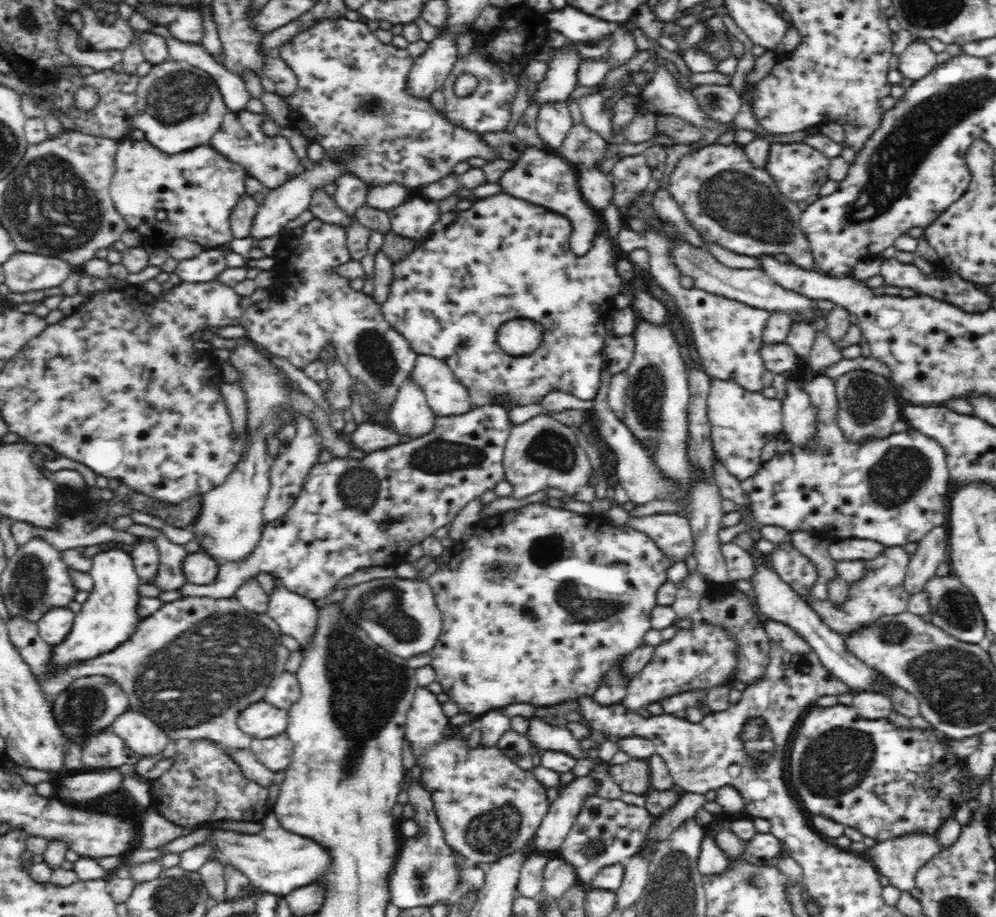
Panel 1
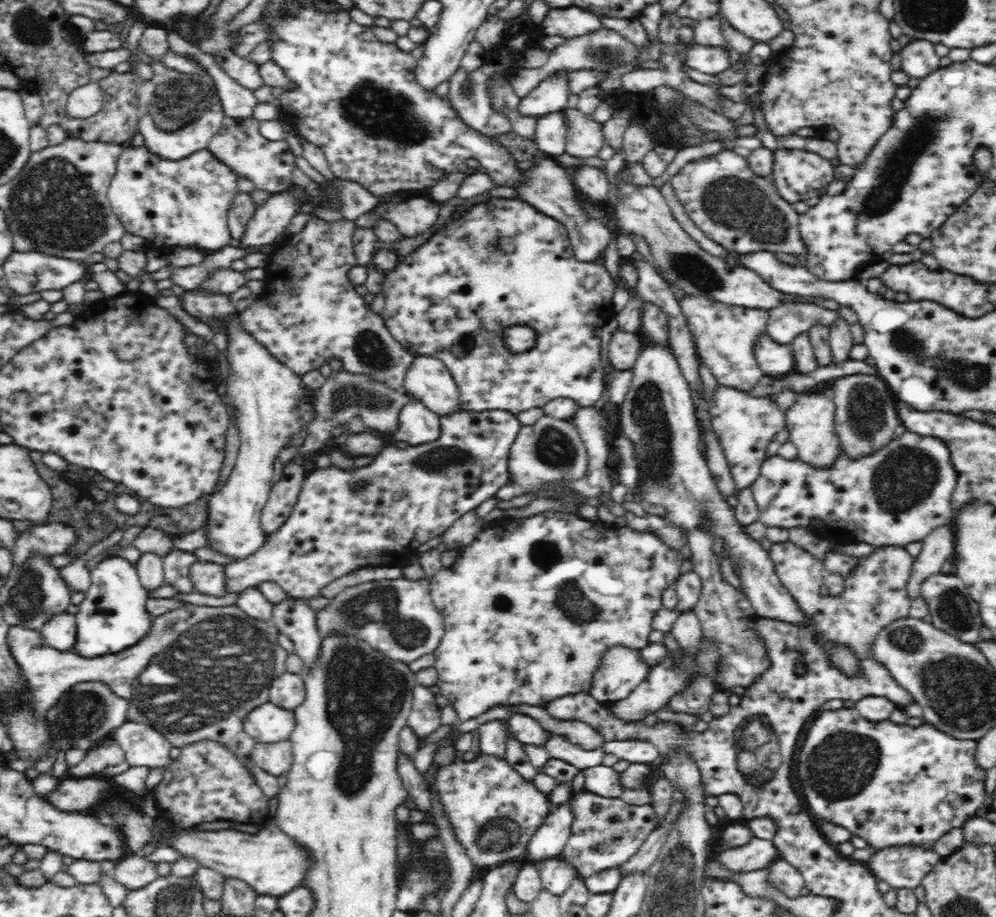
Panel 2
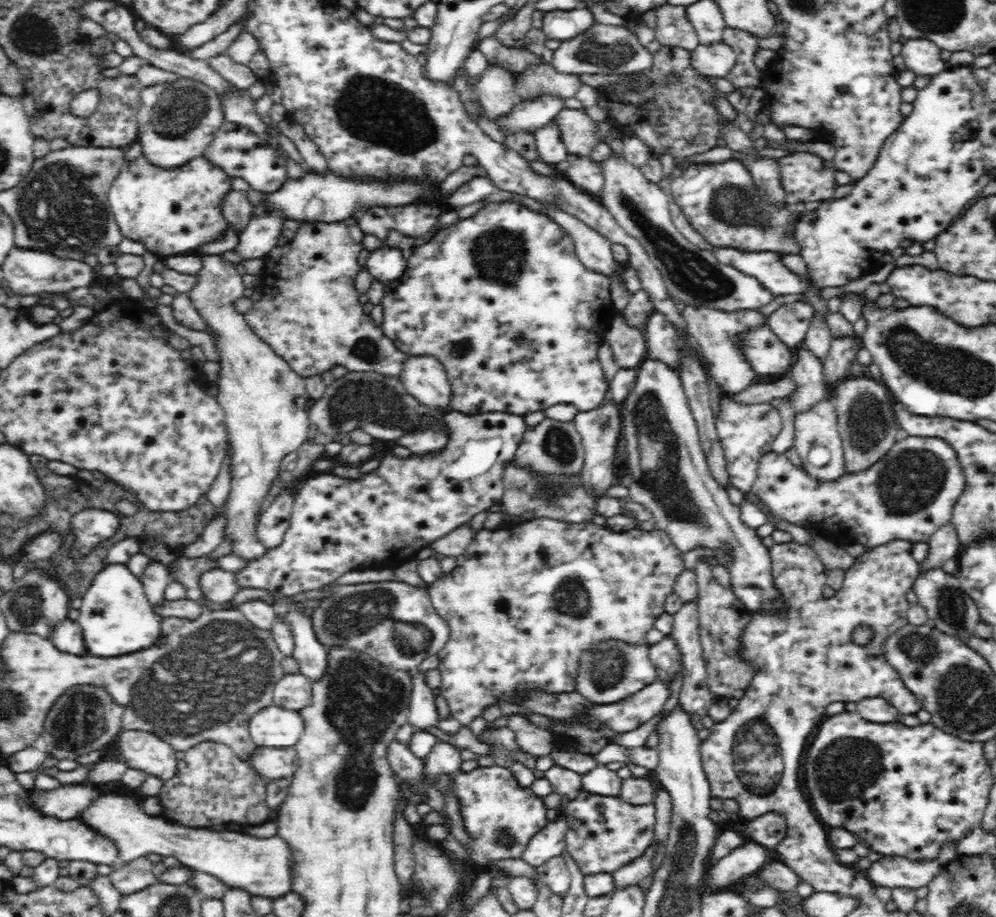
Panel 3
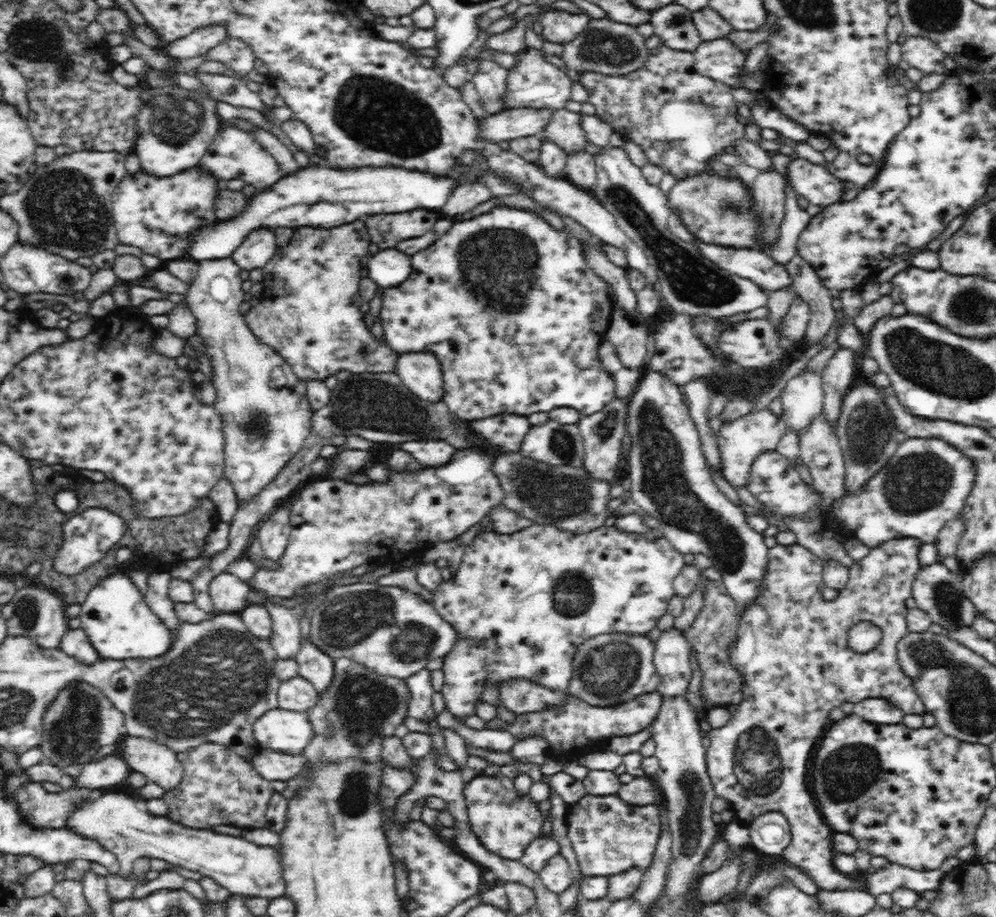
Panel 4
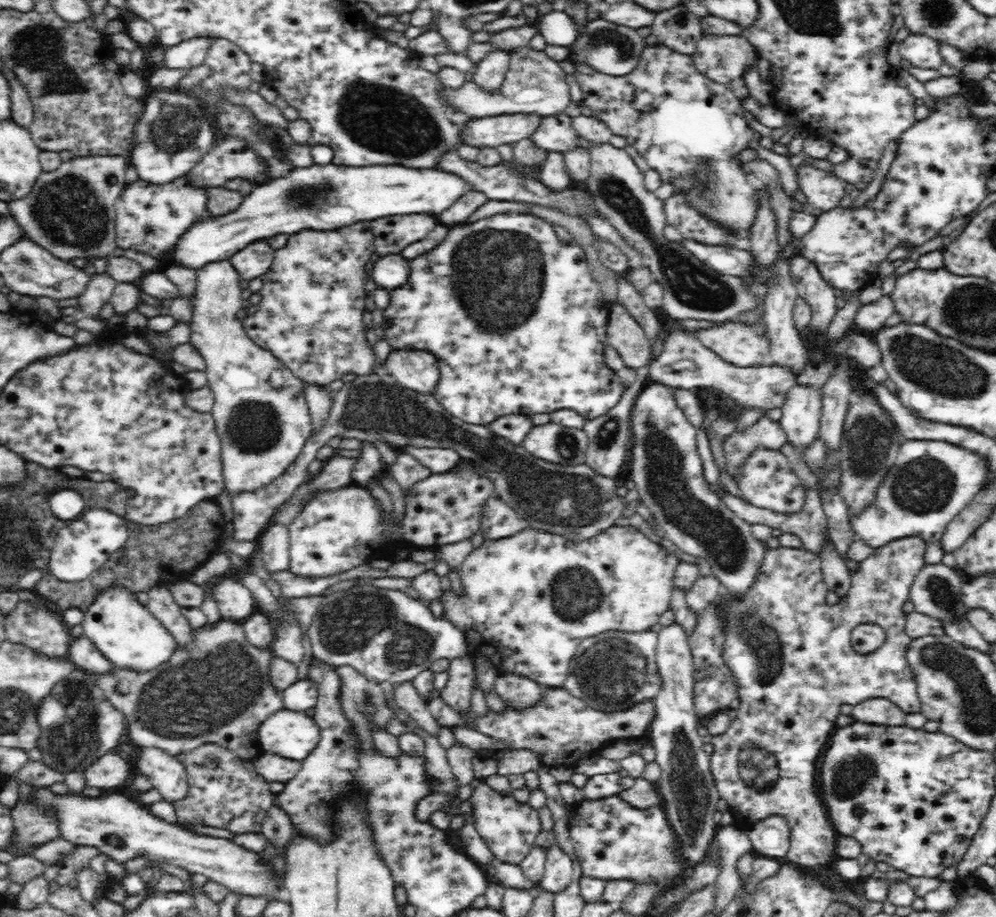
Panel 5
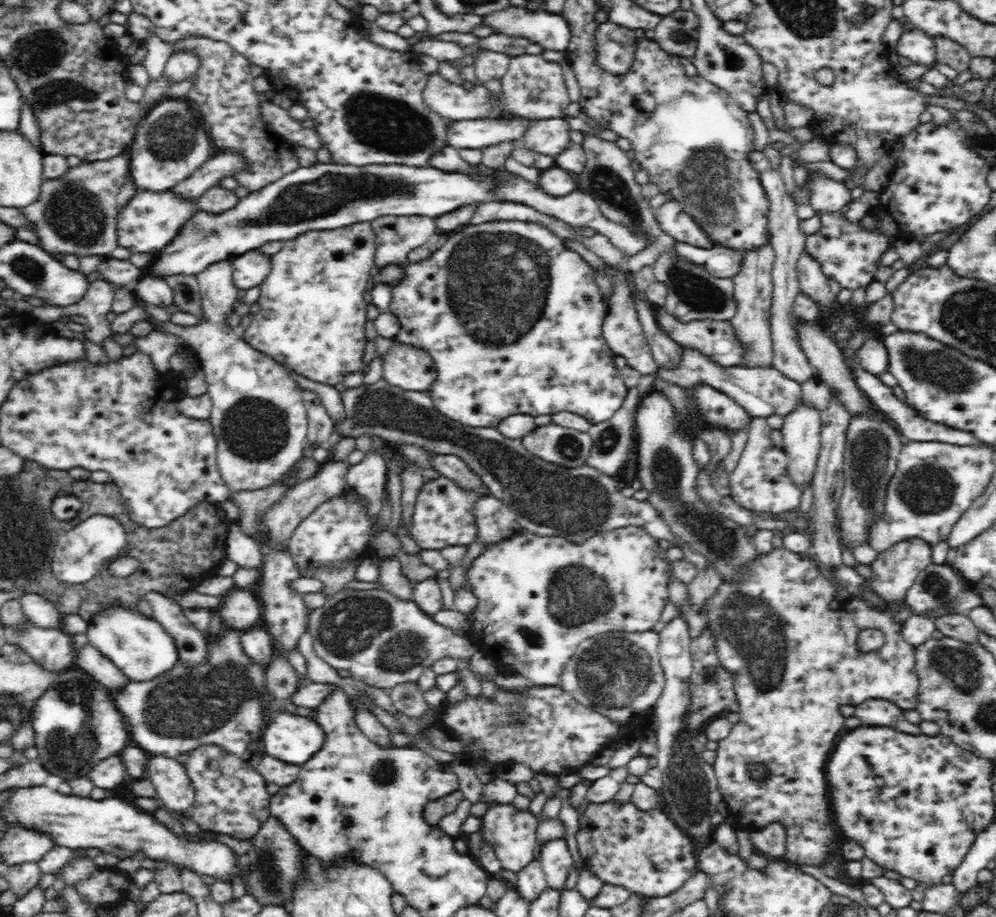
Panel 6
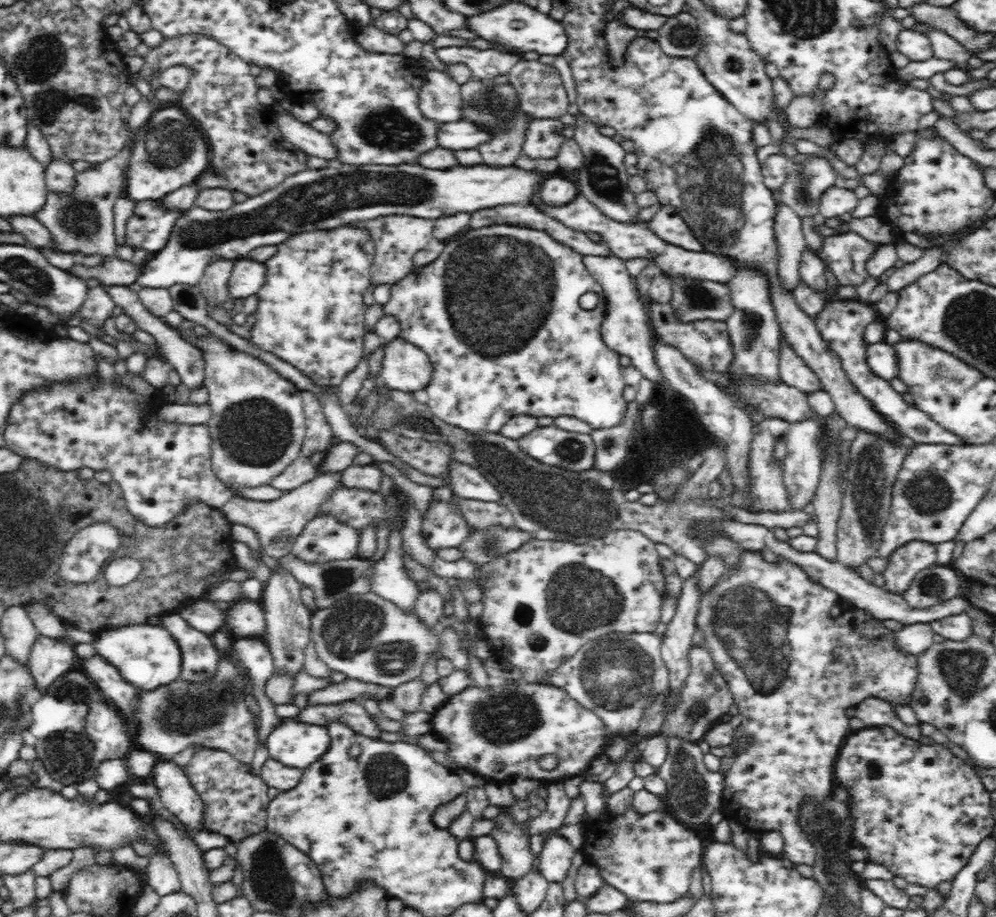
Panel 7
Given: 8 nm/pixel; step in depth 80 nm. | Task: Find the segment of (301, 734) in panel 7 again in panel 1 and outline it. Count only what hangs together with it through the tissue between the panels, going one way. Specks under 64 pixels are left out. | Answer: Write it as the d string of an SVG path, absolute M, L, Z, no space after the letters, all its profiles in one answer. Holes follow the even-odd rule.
M268 702L250 704L237 718L240 729L254 739L267 739L287 732L289 712Z

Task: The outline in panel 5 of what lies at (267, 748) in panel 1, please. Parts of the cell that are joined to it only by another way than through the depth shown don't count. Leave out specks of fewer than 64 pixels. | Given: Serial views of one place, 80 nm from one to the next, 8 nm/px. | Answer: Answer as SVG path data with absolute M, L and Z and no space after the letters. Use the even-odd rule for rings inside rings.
M262 752L252 759L258 774L267 782L288 782L301 769L298 759L282 758L282 755Z

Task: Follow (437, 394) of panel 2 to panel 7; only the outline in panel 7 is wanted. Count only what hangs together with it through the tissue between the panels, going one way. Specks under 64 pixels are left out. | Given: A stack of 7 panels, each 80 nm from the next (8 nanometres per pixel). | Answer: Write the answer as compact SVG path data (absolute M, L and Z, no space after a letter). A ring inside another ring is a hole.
M399 335L382 346L384 360L379 376L390 390L422 394L432 378L427 354Z

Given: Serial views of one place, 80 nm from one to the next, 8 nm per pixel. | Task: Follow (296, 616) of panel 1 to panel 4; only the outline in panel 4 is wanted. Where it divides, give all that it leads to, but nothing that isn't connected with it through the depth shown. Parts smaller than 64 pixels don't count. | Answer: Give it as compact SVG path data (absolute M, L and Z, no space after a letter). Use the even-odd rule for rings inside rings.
M309 642L301 644L295 660L299 664L299 675L311 681L317 694L322 696L332 684L334 661Z

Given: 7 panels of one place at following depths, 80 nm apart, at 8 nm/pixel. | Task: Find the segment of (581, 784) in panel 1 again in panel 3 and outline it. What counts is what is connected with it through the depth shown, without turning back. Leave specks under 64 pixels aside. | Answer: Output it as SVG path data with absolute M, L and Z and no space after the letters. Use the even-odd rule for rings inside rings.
M562 813L558 814L557 819L548 823L541 831L530 840L521 856L534 868L542 866L555 856L561 856L562 850L566 848L566 817Z

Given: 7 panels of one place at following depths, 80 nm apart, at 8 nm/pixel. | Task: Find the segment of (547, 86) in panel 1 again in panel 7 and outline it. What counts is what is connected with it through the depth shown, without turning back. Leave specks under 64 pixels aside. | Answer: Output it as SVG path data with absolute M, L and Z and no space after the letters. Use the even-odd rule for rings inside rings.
M464 120L441 124L438 130L439 148L445 150L477 149L480 144L492 139L492 134Z

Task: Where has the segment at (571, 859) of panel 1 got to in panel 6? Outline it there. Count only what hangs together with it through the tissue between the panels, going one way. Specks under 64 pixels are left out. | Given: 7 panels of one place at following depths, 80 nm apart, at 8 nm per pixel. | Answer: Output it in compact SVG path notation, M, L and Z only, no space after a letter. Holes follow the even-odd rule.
M631 802L618 804L586 804L584 814L579 815L580 830L576 834L578 850L590 868L602 882L628 889L631 895L645 899L660 898L676 892L698 871L699 859L693 853L694 846L687 834L669 817L664 809L642 811Z

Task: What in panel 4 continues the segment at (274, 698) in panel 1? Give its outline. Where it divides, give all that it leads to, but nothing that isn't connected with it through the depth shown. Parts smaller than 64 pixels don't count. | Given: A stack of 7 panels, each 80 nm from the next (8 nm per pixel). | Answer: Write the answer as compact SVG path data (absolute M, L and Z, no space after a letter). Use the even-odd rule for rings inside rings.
M300 675L281 682L278 688L278 703L283 710L306 712L319 702L319 698L311 681Z

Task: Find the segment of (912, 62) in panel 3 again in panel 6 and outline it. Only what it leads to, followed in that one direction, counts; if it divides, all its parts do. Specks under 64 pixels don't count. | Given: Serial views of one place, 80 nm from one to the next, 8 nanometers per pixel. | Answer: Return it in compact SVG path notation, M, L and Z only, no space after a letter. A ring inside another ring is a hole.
M921 30L904 31L899 37L896 52L916 64L932 66L937 63L934 41Z

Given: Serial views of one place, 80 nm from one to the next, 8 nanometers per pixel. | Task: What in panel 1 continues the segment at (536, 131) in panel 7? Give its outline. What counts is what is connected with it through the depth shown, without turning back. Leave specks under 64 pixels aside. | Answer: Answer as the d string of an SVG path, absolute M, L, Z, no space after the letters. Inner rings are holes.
M584 122L574 124L567 135L558 154L565 157L577 171L594 168L596 162L605 158L606 141Z

